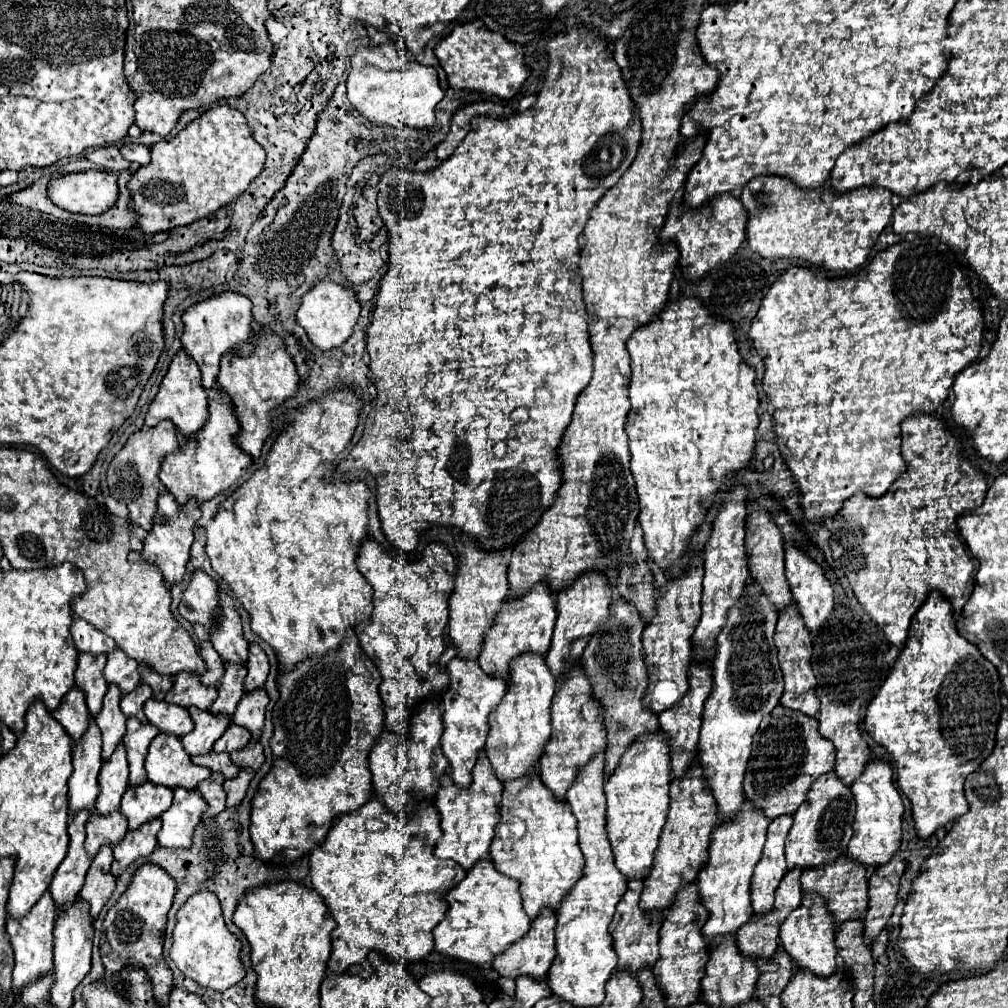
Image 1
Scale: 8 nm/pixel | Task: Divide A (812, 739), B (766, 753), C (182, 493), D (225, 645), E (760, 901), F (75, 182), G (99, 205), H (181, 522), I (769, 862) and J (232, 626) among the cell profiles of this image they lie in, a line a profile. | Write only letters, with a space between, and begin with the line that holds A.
A B
C
D J
E I
F G
H

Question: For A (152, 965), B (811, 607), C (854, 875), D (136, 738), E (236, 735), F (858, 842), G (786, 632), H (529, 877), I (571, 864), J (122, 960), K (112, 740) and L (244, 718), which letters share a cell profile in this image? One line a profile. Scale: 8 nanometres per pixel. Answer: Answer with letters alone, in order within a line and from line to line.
A J
B
C
D
E
F
G
H I
K
L

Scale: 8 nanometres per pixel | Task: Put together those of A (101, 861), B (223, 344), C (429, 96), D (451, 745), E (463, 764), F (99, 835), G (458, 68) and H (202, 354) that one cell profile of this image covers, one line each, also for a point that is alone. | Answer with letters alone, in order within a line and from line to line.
A
B H
C
D E
F
G

